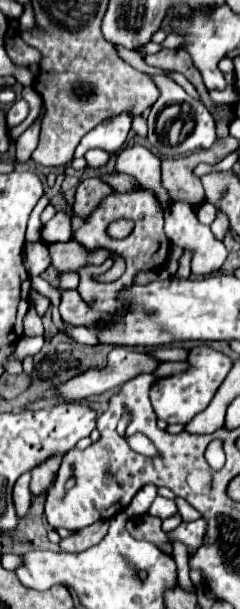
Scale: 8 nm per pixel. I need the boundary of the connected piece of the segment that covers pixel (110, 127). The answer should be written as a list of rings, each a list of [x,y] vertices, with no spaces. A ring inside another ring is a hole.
[[[126,113],[100,123],[88,135],[84,135],[80,145],[76,147],[74,157],[84,157],[84,153],[90,149],[104,149],[108,153],[120,151],[128,139],[130,123],[132,123],[130,115],[126,115]]]

